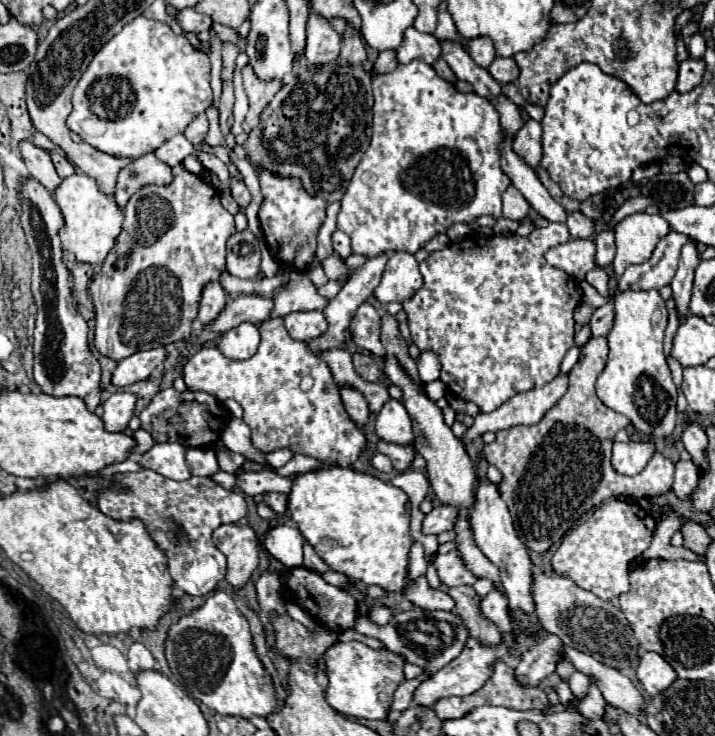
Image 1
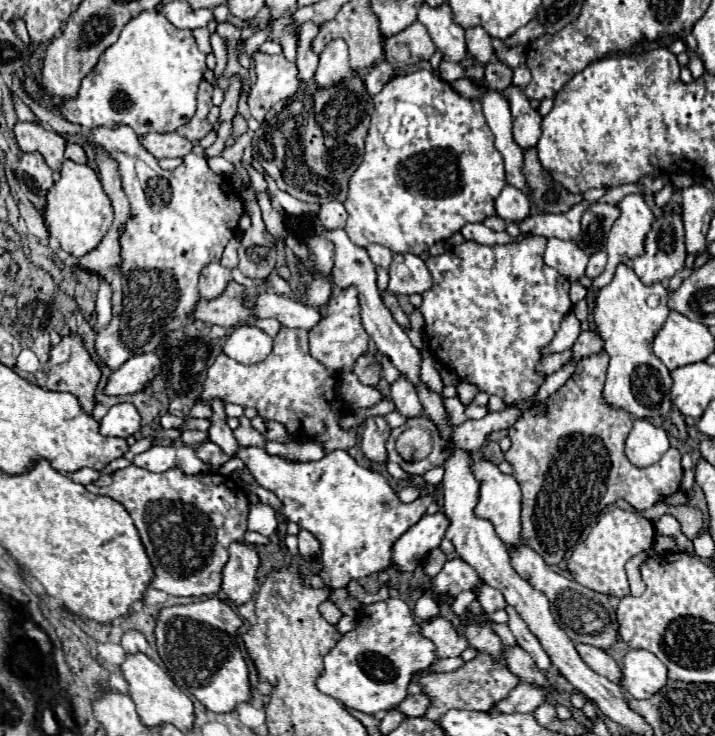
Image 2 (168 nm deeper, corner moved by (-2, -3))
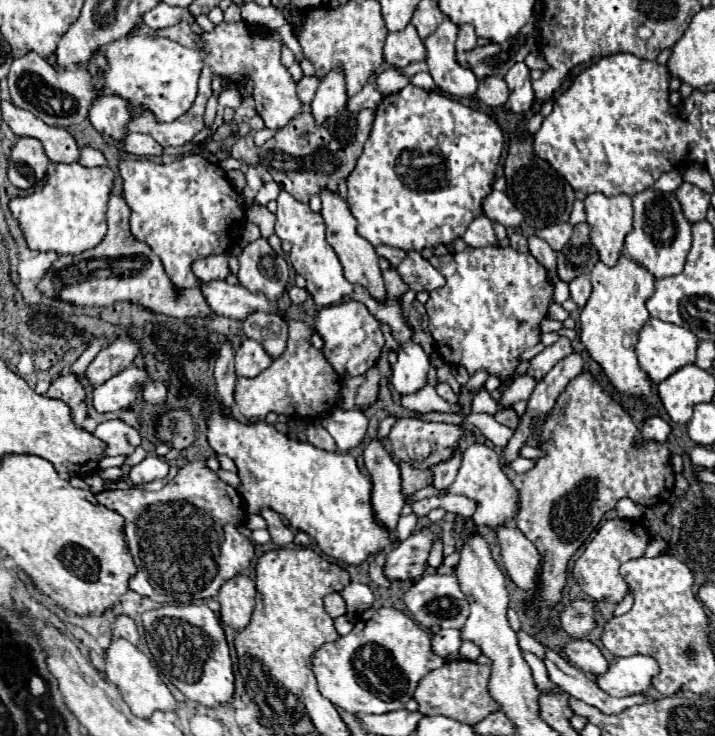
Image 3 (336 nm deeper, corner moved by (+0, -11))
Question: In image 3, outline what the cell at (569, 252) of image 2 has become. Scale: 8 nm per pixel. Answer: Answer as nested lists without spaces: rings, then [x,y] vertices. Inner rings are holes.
[[[530,236],[528,238],[528,246],[530,246],[530,252],[532,256],[548,270],[548,272],[556,272],[556,252],[550,248],[550,244],[546,244],[546,240],[538,238],[538,236]]]

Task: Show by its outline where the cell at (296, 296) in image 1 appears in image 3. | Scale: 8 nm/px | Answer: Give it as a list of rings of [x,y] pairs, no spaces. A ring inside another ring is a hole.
[[[254,312],[244,320],[244,334],[258,340],[264,350],[276,358],[286,348],[286,320],[262,312]]]

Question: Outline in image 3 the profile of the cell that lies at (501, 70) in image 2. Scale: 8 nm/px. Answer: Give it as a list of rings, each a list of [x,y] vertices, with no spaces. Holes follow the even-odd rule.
[[[488,76],[486,80],[480,80],[478,84],[480,86],[478,86],[478,92],[476,92],[476,98],[480,102],[484,102],[486,106],[502,106],[510,96],[510,90],[506,88],[504,78]]]

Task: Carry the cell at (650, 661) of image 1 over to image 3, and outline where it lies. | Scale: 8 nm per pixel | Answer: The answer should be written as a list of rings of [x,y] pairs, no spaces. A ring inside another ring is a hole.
[[[636,654],[628,658],[616,658],[606,674],[598,676],[598,686],[610,696],[632,696],[648,694],[652,688],[652,678],[658,676],[660,666],[652,656]]]

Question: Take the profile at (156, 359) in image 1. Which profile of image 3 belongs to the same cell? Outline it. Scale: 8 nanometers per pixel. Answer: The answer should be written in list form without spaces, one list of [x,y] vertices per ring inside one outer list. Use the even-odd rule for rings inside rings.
[[[130,366],[122,370],[120,374],[112,376],[110,380],[94,388],[94,408],[98,412],[114,412],[120,408],[130,408],[136,402],[146,380],[148,374],[144,368]]]

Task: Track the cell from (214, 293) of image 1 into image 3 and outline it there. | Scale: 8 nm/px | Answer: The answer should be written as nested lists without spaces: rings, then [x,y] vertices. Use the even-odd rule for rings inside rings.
[[[224,254],[222,256],[208,256],[206,260],[198,260],[198,264],[194,264],[194,274],[204,284],[208,284],[212,280],[226,280],[230,274],[228,260]]]

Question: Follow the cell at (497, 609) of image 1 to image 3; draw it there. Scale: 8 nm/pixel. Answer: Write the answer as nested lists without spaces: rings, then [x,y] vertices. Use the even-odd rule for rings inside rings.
[[[546,650],[544,658],[542,658],[546,670],[548,670],[548,678],[562,690],[566,690],[568,694],[572,694],[574,698],[598,708],[602,714],[618,714],[634,704],[642,704],[646,700],[652,700],[650,696],[626,696],[626,698],[614,698],[606,692],[602,692],[596,684],[596,680],[588,678],[582,670],[578,670],[576,666],[572,666],[570,662],[566,662],[558,652],[554,650]]]

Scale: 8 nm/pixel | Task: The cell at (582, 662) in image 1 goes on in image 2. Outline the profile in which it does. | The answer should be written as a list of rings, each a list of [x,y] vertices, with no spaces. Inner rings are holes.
[[[576,644],[578,654],[582,656],[582,660],[598,674],[606,676],[612,682],[620,682],[620,666],[616,664],[616,660],[602,648],[592,648],[590,644]]]

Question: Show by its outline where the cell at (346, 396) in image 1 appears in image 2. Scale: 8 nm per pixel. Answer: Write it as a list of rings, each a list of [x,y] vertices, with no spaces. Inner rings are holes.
[[[368,418],[364,422],[364,432],[362,432],[362,452],[370,462],[386,464],[388,462],[388,452],[386,452],[386,440],[390,436],[390,426],[386,424],[384,418]]]

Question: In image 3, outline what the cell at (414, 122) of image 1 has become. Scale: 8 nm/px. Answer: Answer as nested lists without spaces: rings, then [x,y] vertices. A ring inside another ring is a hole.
[[[408,84],[400,92],[384,96],[382,102],[376,108],[374,126],[372,126],[370,138],[364,144],[364,152],[358,158],[358,164],[356,164],[354,172],[348,176],[348,204],[350,204],[352,216],[358,222],[358,226],[356,226],[358,236],[366,238],[372,246],[386,244],[386,246],[392,246],[392,248],[400,248],[404,252],[410,252],[410,250],[422,252],[424,248],[436,248],[438,244],[448,246],[456,238],[462,238],[466,228],[468,228],[468,222],[472,222],[474,218],[478,218],[482,214],[482,200],[492,192],[492,186],[494,186],[494,180],[496,180],[496,168],[498,168],[500,158],[502,158],[502,150],[504,150],[504,134],[502,134],[500,126],[488,114],[484,114],[480,110],[474,110],[470,106],[464,106],[462,102],[458,102],[450,96],[444,96],[438,90],[422,90],[414,84]]]

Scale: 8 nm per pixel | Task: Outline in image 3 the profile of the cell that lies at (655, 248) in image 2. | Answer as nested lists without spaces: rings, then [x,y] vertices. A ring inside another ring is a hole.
[[[652,188],[632,198],[634,202],[634,228],[626,236],[624,254],[646,268],[654,278],[668,278],[682,272],[690,252],[690,224],[682,214],[680,202],[674,194],[658,194]]]

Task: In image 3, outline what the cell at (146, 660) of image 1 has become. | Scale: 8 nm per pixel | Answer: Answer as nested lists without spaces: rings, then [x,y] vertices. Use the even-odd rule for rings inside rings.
[[[118,616],[118,618],[116,618],[112,636],[114,636],[114,638],[130,640],[134,646],[136,646],[138,640],[140,640],[140,634],[138,634],[138,630],[136,630],[136,624],[134,624],[132,618],[128,618],[128,616]]]

